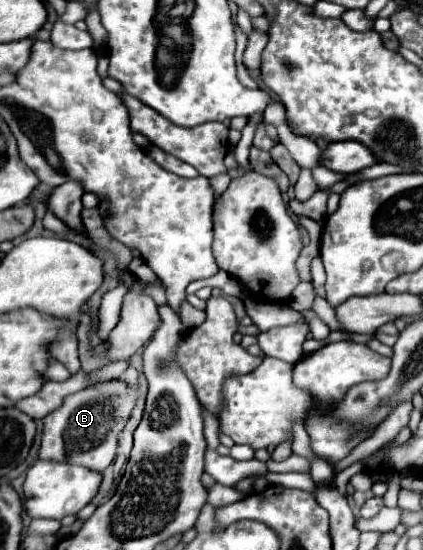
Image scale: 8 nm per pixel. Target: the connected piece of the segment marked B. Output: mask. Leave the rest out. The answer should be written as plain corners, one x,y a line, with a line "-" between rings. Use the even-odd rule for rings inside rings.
124,381
100,383
98,387
88,387
68,395
60,409
44,417
40,459
68,461
102,473
116,457
118,433
130,417
136,395
136,389
130,389

